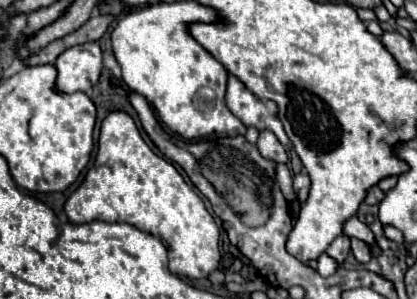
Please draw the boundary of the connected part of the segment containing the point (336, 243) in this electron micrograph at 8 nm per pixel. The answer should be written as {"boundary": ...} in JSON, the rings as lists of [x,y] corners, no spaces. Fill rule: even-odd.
{"boundary":[[[346,235],[336,237],[336,239],[330,243],[330,247],[328,247],[326,253],[328,253],[338,265],[342,265],[344,259],[346,259],[346,255],[350,253],[350,239],[348,239]]]}

